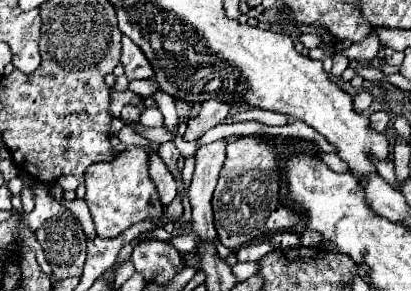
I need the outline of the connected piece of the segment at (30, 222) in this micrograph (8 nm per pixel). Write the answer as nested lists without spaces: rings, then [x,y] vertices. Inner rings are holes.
[[[37,183],[35,185],[35,209],[25,215],[25,223],[29,229],[37,231],[39,227],[43,227],[45,221],[49,221],[51,217],[59,217],[59,215],[67,215],[67,207],[57,203],[55,199],[51,199],[49,195],[49,185],[45,183]]]

